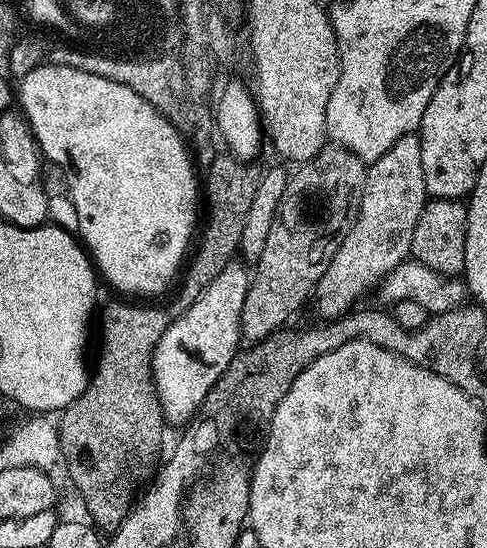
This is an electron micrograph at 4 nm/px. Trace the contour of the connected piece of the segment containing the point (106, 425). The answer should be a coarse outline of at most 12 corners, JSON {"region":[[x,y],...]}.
{"region":[[114,301],[98,362],[57,418],[58,452],[99,530],[158,453],[150,354],[171,314]]}

